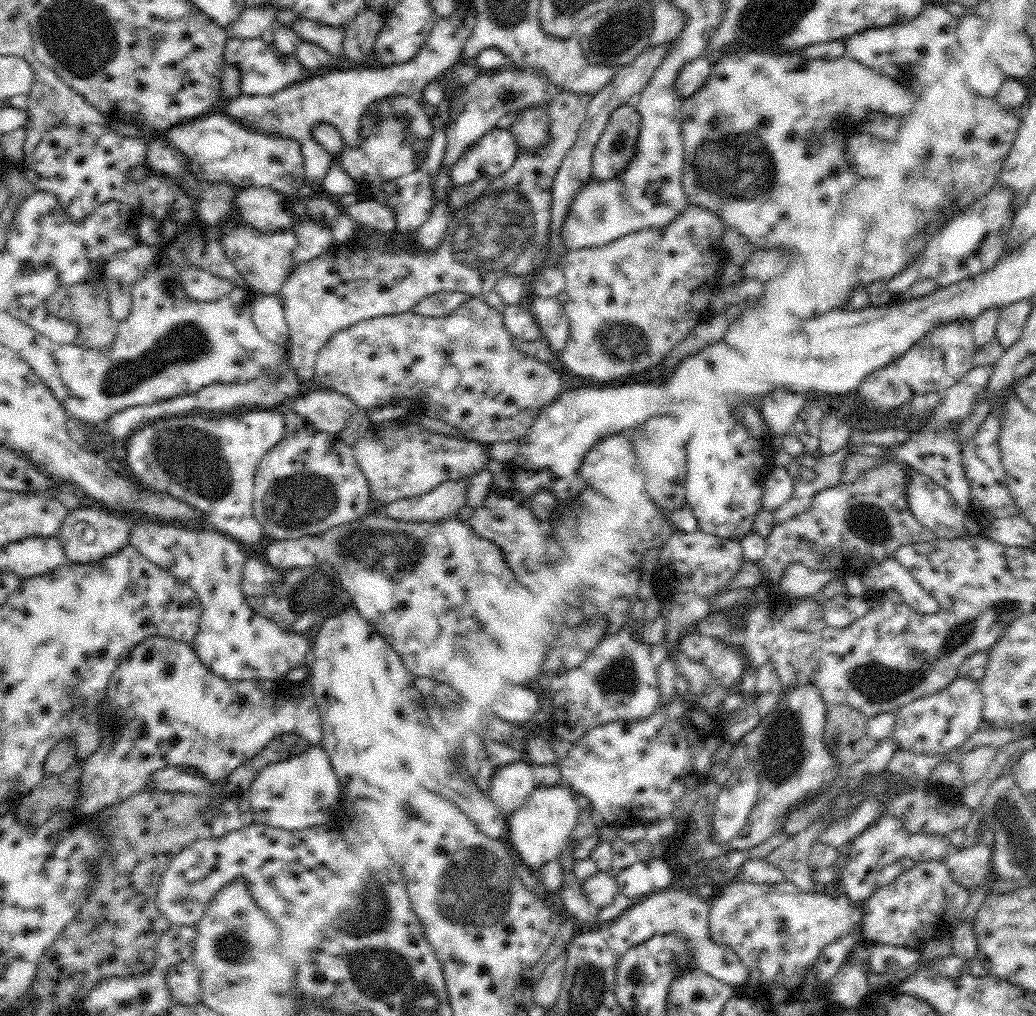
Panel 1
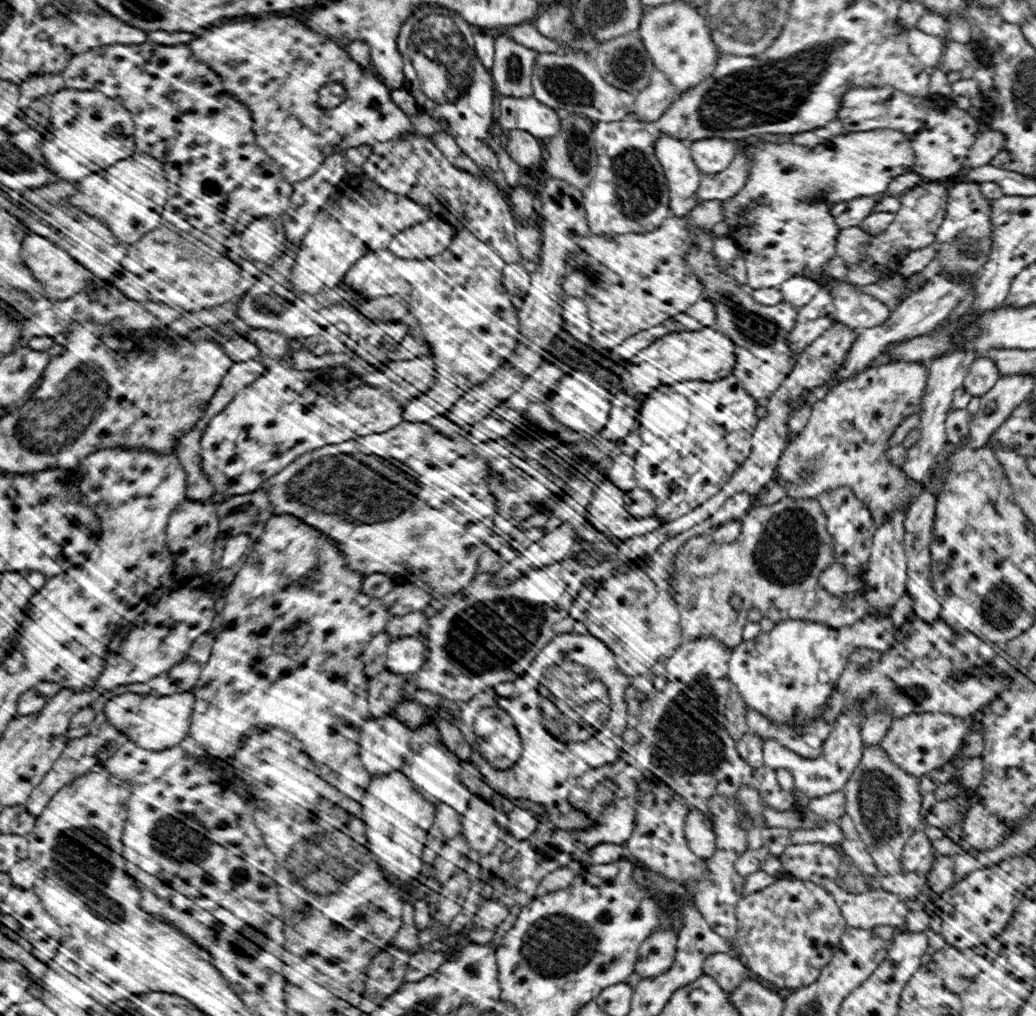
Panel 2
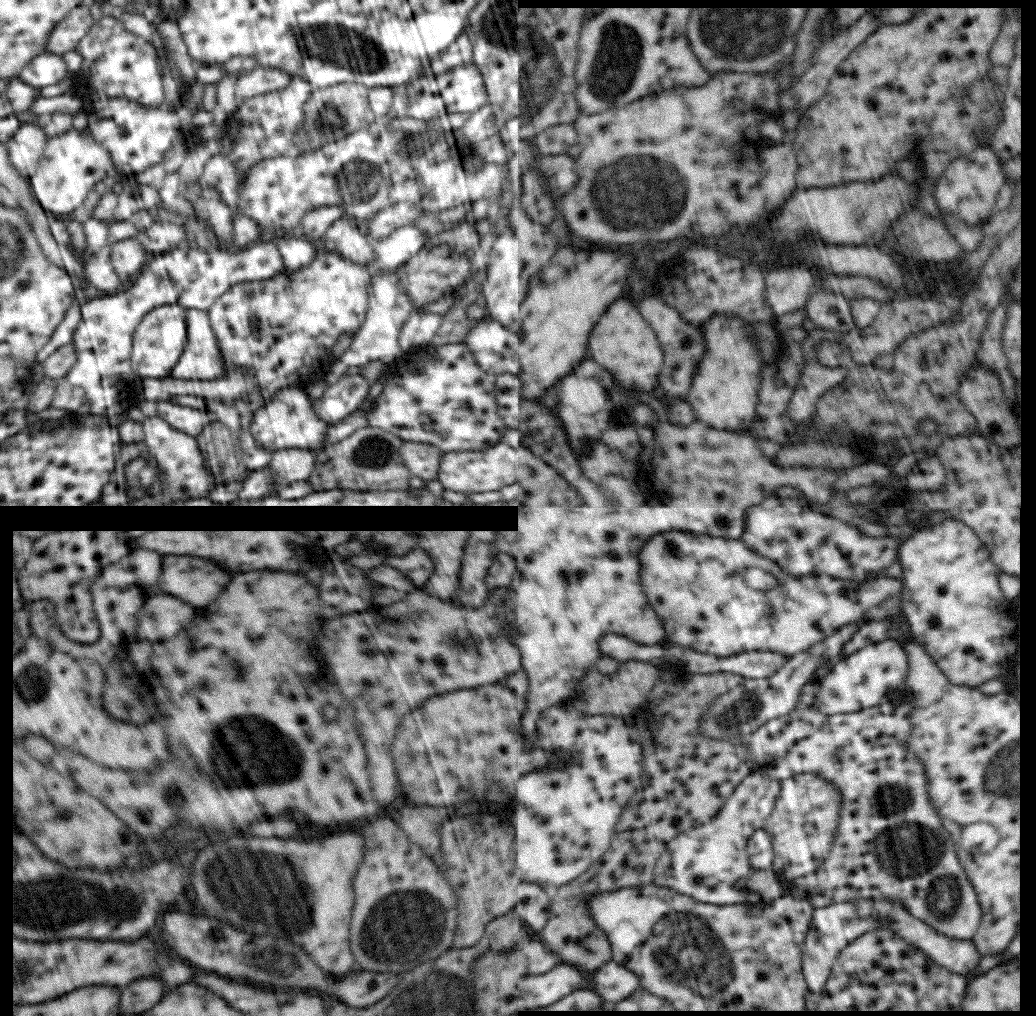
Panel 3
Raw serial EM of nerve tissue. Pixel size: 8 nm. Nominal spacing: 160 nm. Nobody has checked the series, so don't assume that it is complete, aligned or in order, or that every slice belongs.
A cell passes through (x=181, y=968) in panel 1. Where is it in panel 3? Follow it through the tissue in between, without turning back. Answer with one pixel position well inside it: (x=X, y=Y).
(x=760, y=850)

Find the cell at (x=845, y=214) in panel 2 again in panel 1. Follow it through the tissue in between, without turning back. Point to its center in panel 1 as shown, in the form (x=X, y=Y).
(x=868, y=157)

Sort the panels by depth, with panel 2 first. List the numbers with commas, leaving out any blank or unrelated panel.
2, 1, 3

